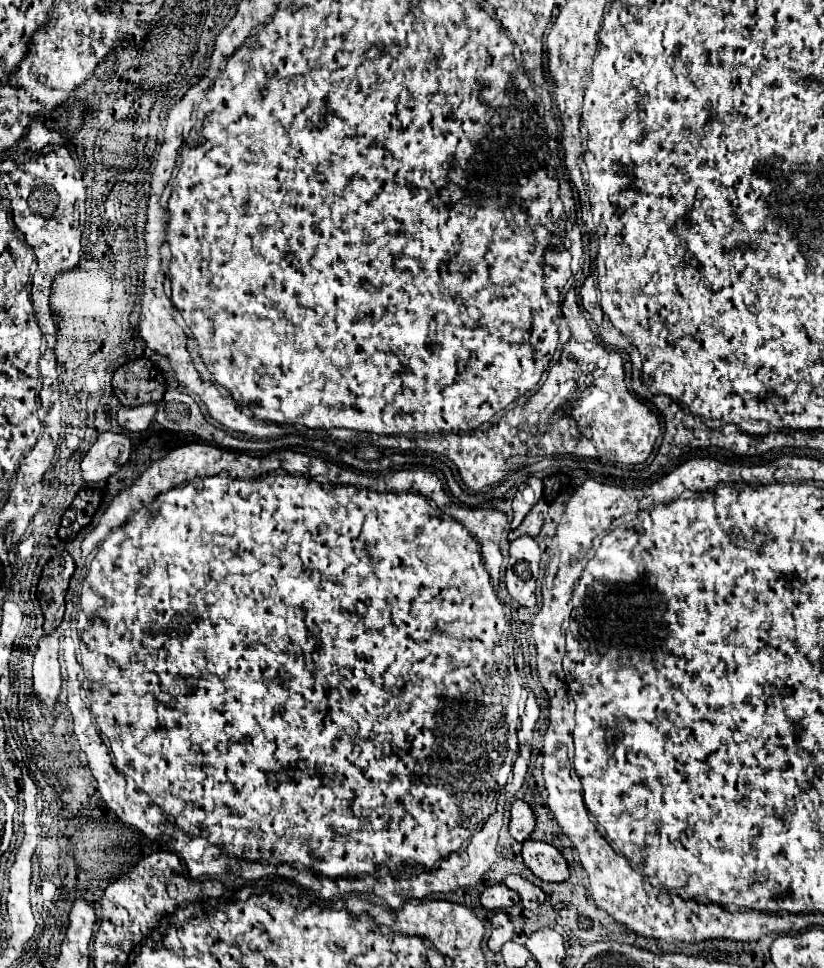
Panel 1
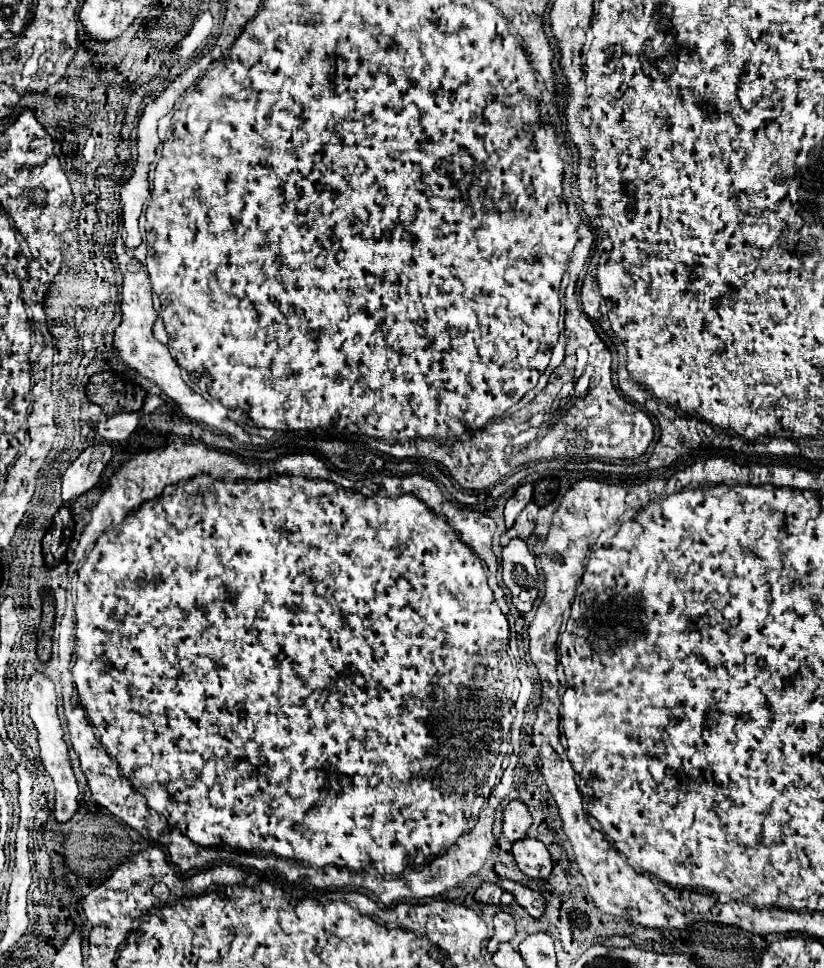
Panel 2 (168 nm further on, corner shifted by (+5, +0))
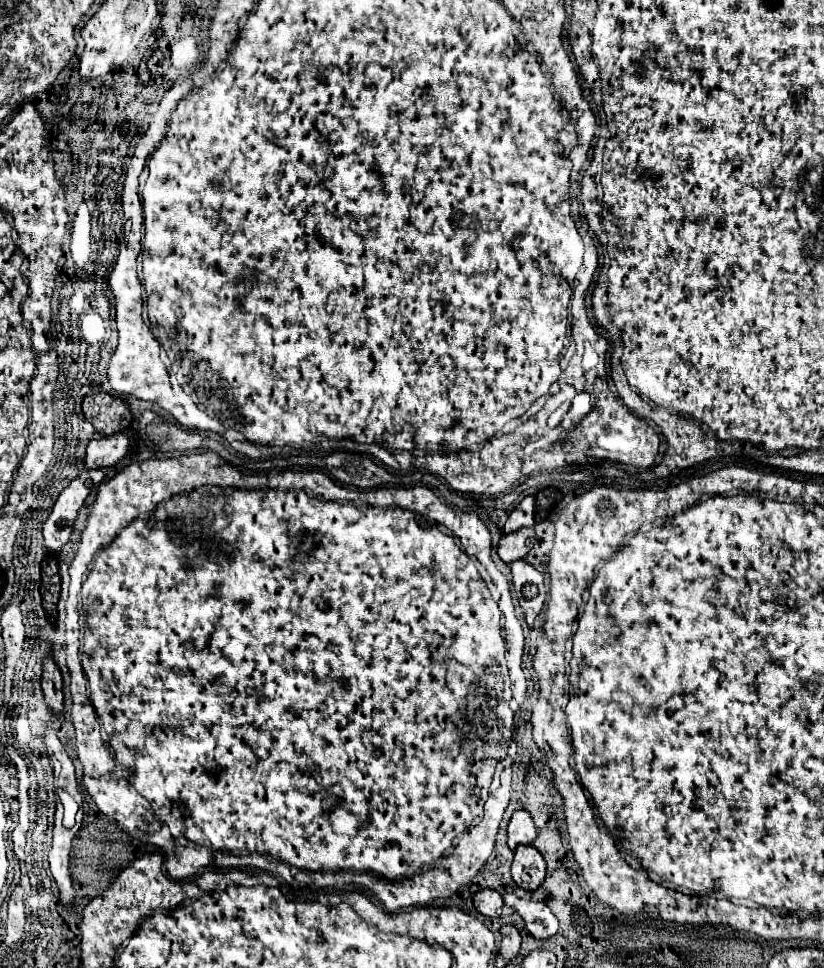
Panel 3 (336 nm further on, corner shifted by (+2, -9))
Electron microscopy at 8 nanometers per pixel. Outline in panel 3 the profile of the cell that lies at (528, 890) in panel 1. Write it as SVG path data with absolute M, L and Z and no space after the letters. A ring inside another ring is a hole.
M503 894L503 900L507 906L511 906L515 912L519 912L519 916L525 920L527 930L531 932L533 938L545 940L545 938L551 938L557 934L559 920L543 902L521 900L515 894Z

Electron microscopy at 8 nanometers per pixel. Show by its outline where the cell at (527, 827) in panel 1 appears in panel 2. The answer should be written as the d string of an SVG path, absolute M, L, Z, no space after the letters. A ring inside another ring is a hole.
M510 801L504 809L504 835L508 841L518 841L526 837L528 827L532 825L532 815L528 811L528 807L522 801Z

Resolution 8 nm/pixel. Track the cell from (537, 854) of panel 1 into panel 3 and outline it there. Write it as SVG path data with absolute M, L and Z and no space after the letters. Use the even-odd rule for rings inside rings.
M519 844L511 866L513 882L523 890L537 890L545 880L545 860L533 846Z

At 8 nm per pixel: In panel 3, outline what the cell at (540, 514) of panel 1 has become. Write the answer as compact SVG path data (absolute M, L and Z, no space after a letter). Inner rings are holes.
M523 528L517 530L515 534L505 534L499 540L497 554L505 564L511 564L515 560L521 560L529 550L531 550L531 540L533 540L533 528Z

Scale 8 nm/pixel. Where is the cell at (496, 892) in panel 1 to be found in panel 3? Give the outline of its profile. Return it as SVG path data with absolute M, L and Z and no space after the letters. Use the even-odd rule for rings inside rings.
M479 890L473 896L473 904L477 908L477 912L481 912L487 918L499 918L501 916L501 908L503 908L503 898L499 892L495 890Z

